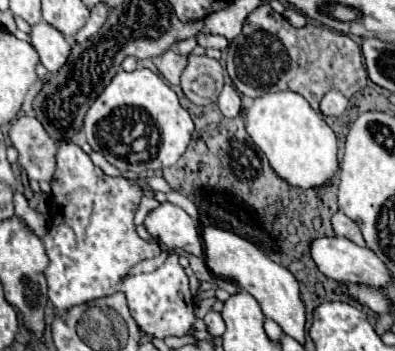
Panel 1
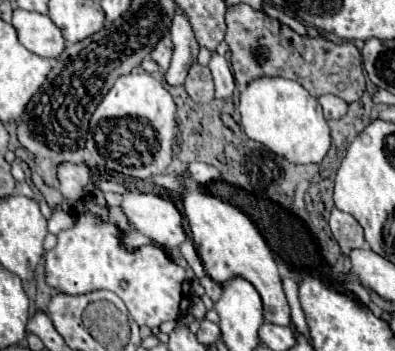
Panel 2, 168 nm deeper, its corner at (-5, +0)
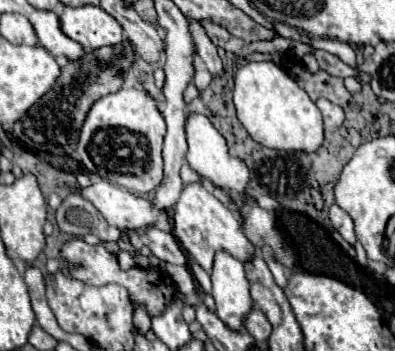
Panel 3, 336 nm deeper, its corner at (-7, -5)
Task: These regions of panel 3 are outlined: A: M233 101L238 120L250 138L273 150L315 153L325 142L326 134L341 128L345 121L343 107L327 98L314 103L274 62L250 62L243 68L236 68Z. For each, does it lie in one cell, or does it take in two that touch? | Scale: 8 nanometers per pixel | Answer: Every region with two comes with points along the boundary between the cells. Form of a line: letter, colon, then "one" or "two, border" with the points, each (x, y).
A: two, border (315, 103), (322, 116), (322, 126), (326, 133)

